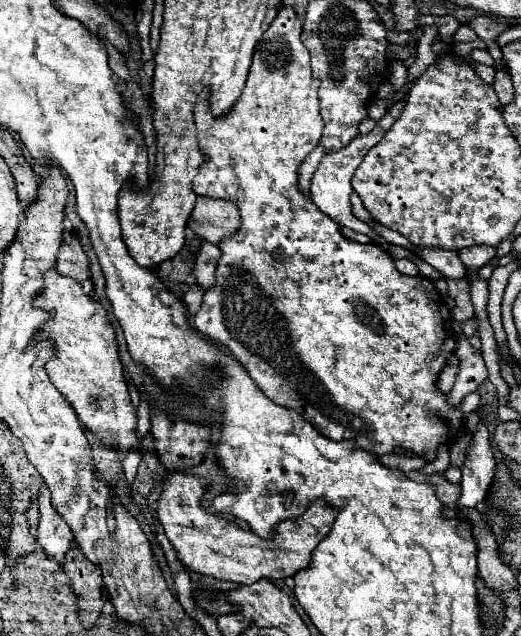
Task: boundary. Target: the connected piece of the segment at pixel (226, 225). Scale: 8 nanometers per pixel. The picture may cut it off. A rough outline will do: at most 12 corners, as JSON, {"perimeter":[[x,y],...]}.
{"perimeter":[[198,198],[188,228],[218,244],[240,228],[232,202]]}

